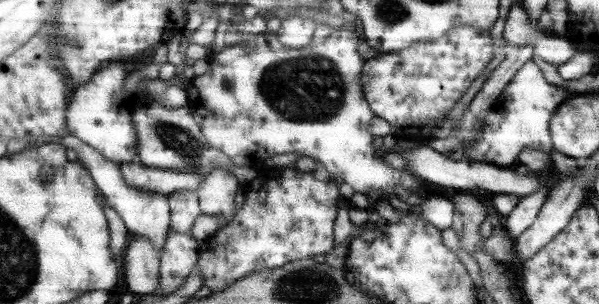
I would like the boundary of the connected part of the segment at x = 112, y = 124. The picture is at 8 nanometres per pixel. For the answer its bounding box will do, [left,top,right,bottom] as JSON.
[67,66,159,164]

